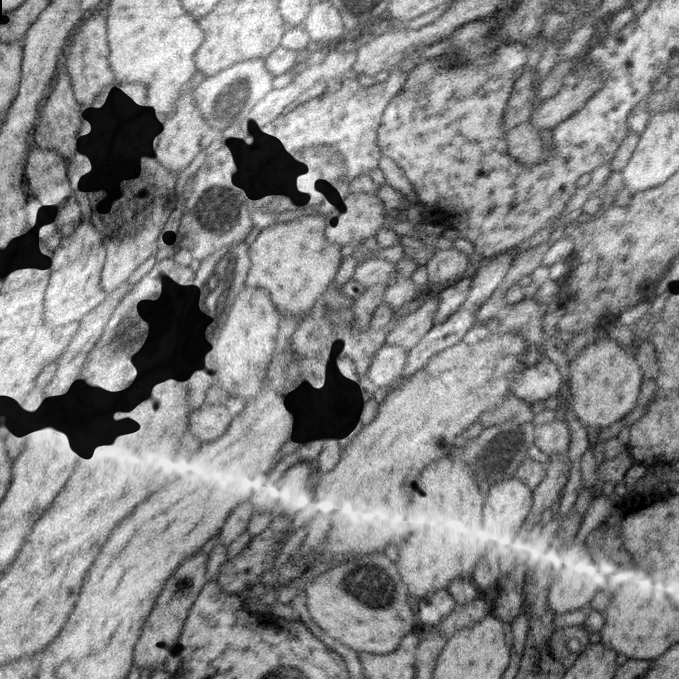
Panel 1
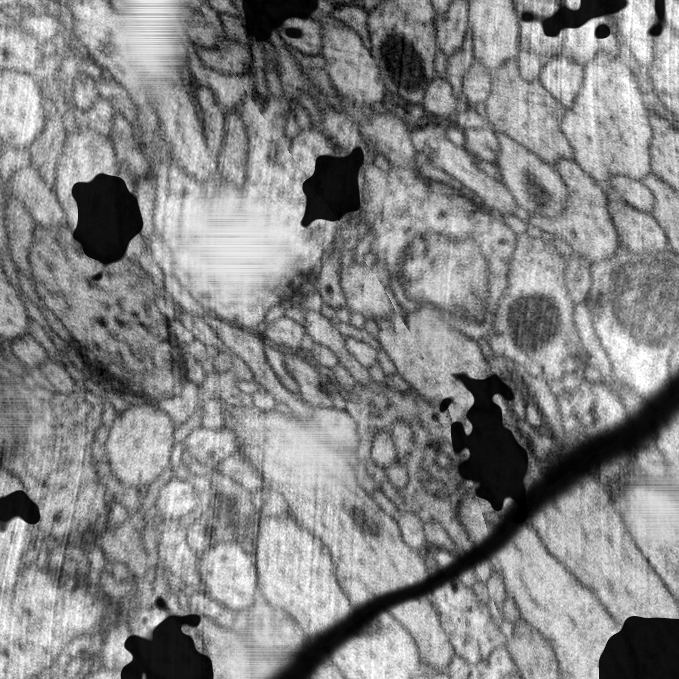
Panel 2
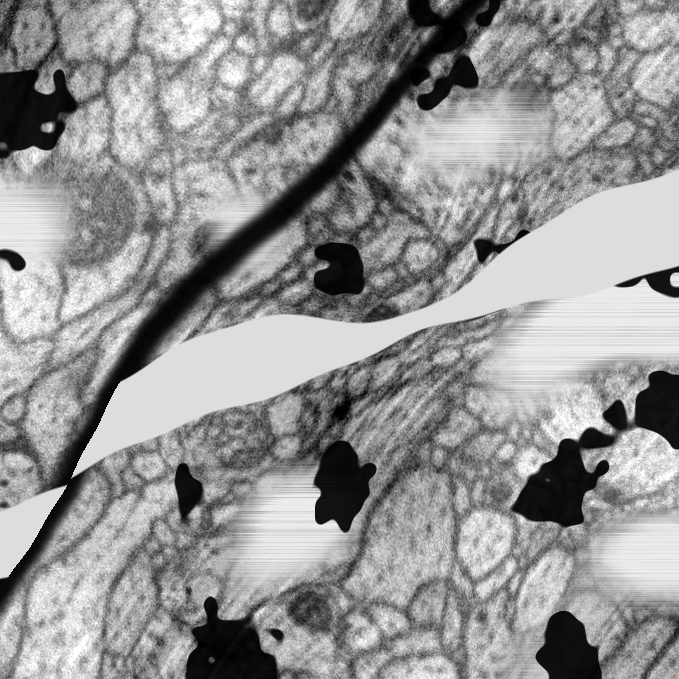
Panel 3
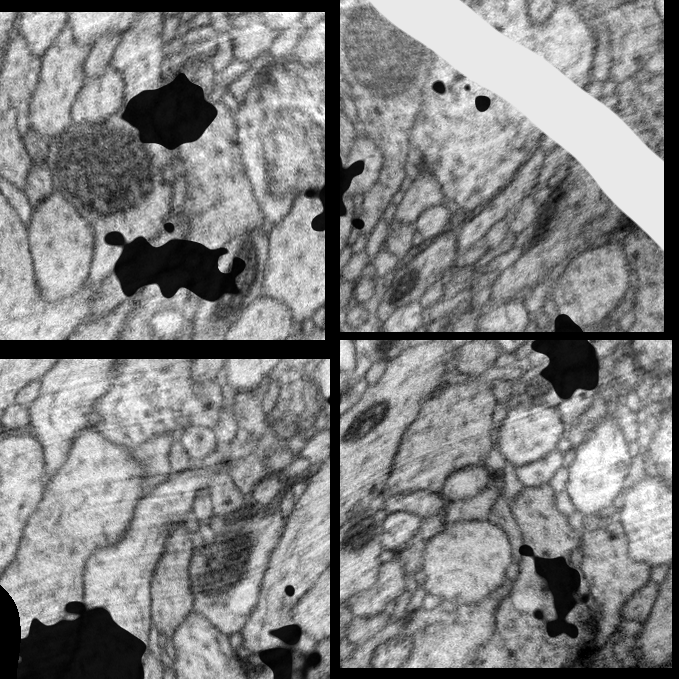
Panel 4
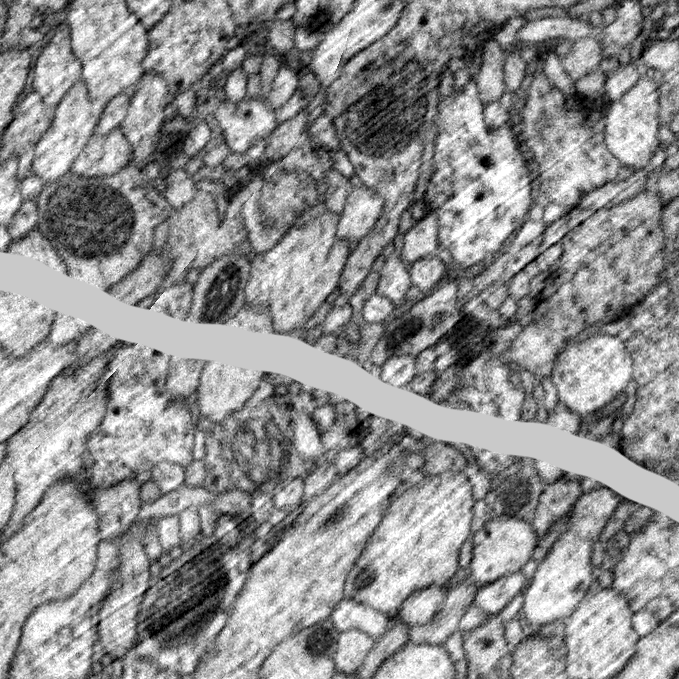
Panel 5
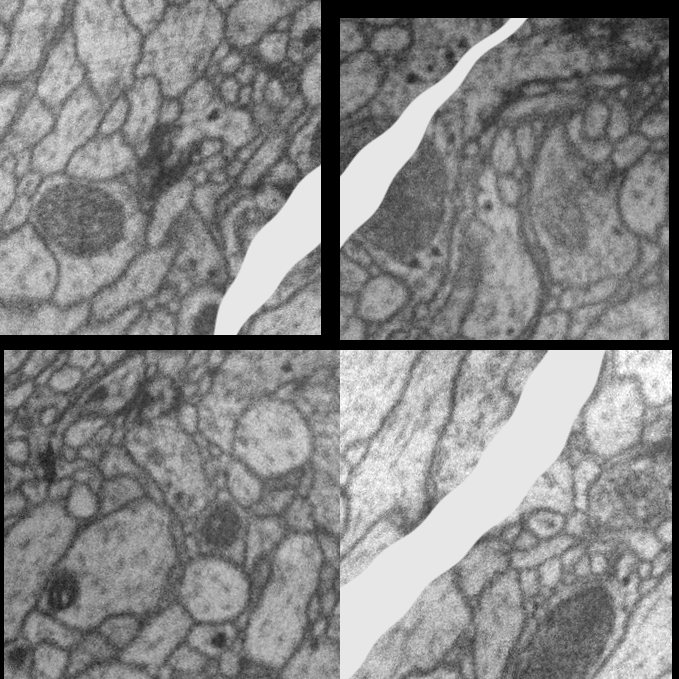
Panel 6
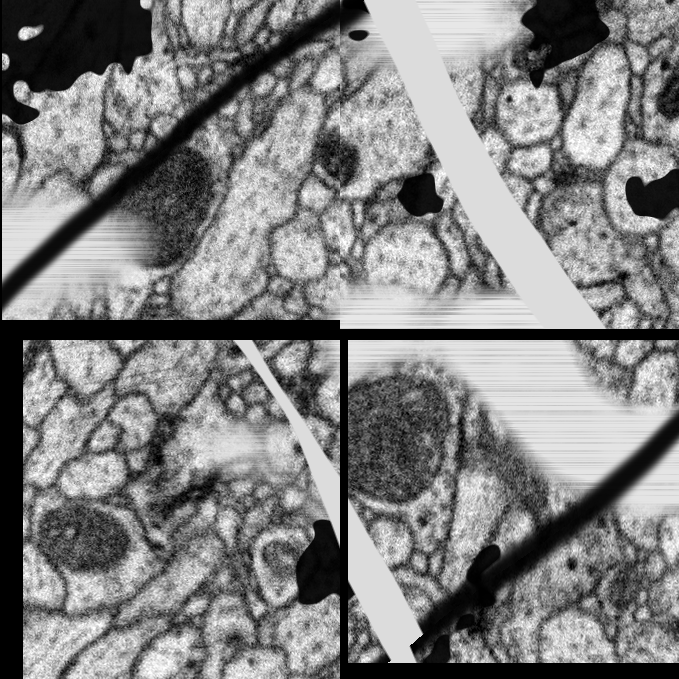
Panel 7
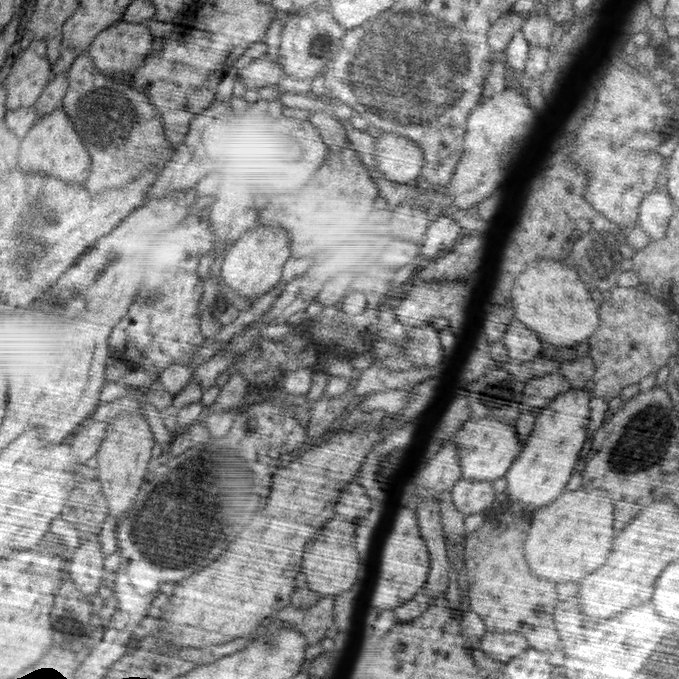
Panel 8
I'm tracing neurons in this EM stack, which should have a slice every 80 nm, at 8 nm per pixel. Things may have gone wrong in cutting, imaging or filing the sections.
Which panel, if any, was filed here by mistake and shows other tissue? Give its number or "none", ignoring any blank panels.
none

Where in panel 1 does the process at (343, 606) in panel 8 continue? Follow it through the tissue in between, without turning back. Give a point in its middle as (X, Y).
(391, 672)

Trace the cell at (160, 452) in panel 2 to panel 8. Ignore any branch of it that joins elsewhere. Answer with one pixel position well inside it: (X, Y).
(553, 301)

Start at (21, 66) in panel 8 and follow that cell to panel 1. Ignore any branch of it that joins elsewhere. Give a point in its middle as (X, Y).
(47, 173)

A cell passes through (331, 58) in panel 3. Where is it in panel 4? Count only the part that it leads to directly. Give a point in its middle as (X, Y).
(315, 42)

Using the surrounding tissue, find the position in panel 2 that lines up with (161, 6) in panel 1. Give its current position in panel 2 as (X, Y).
(596, 107)

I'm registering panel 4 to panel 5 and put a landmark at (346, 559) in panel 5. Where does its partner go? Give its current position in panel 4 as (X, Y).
(380, 454)

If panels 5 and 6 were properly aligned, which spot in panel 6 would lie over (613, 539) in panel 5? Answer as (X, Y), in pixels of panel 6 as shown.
(324, 591)

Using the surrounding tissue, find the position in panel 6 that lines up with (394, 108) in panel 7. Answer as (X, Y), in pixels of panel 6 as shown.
(129, 543)

